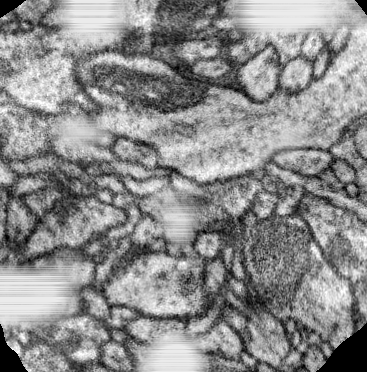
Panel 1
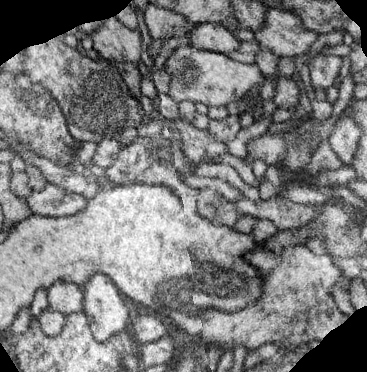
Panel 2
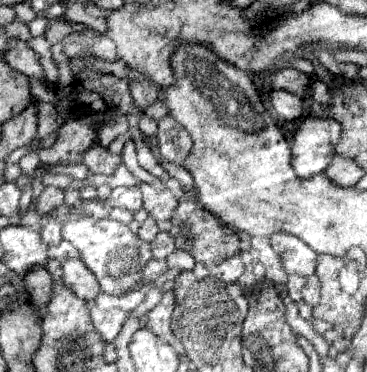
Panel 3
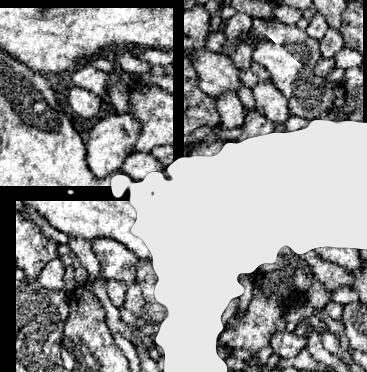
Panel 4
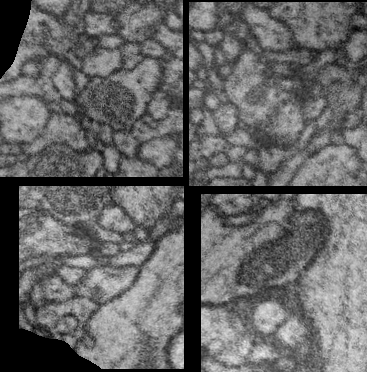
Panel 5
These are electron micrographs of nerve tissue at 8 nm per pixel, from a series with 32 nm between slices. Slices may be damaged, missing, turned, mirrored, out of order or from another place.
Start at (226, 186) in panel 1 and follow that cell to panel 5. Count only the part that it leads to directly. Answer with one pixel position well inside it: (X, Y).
(154, 191)

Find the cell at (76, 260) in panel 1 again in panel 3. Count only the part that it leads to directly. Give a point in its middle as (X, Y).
(53, 198)

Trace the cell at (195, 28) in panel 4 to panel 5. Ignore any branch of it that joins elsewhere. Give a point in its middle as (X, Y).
(200, 14)

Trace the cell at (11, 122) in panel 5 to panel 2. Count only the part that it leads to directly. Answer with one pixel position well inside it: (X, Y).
(113, 41)

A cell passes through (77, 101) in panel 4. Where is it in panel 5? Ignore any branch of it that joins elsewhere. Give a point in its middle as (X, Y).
(269, 314)

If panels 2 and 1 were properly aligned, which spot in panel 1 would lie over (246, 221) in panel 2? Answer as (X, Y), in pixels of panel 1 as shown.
(108, 142)

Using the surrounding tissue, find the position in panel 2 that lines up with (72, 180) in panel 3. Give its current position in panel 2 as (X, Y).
(276, 118)

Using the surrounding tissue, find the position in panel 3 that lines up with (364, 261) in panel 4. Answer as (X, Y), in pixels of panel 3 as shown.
(180, 78)

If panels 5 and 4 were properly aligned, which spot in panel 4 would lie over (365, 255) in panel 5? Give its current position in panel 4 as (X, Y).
(7, 15)

